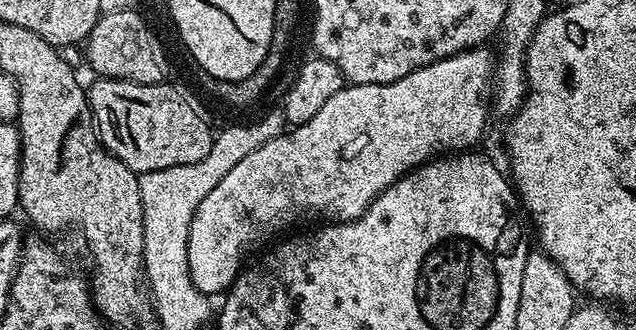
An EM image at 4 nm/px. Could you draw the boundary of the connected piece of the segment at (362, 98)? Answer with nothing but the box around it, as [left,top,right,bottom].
[187,46,495,297]

